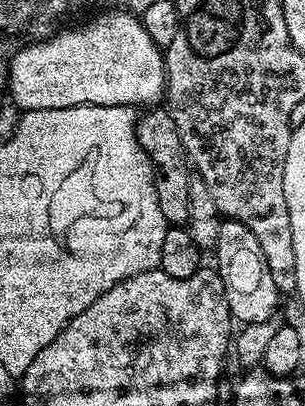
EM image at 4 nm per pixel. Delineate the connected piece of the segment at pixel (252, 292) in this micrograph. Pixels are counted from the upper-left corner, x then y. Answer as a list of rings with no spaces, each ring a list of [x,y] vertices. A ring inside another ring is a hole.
[[[222,218],[215,255],[215,270],[223,281],[229,313],[236,322],[238,319],[238,324],[267,321],[272,315],[278,314],[277,302],[282,302],[283,296],[275,289],[271,269],[267,269],[267,257],[263,257],[263,248],[259,246],[255,233],[247,229],[247,225],[234,219]]]

